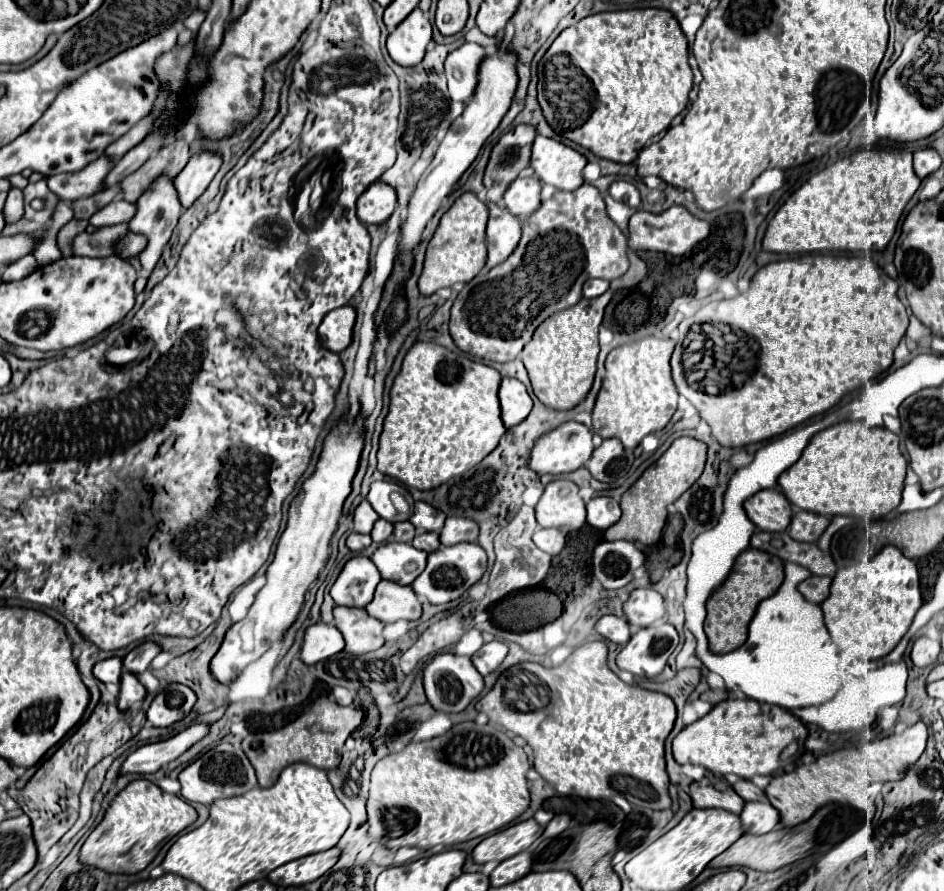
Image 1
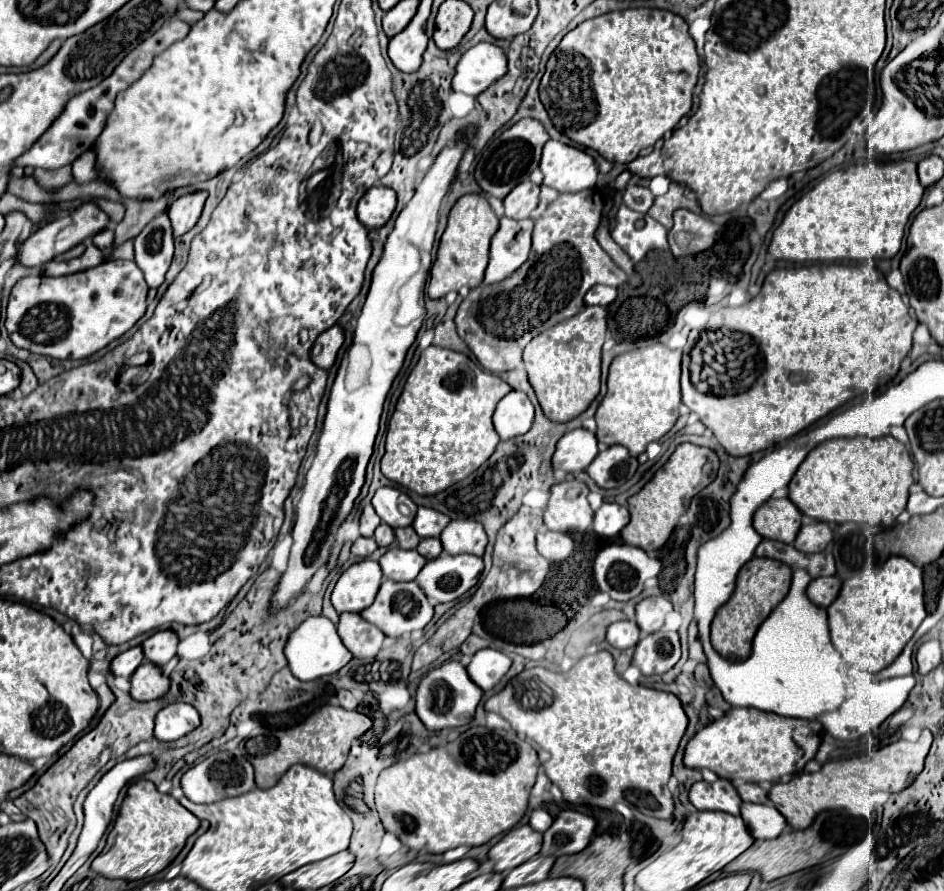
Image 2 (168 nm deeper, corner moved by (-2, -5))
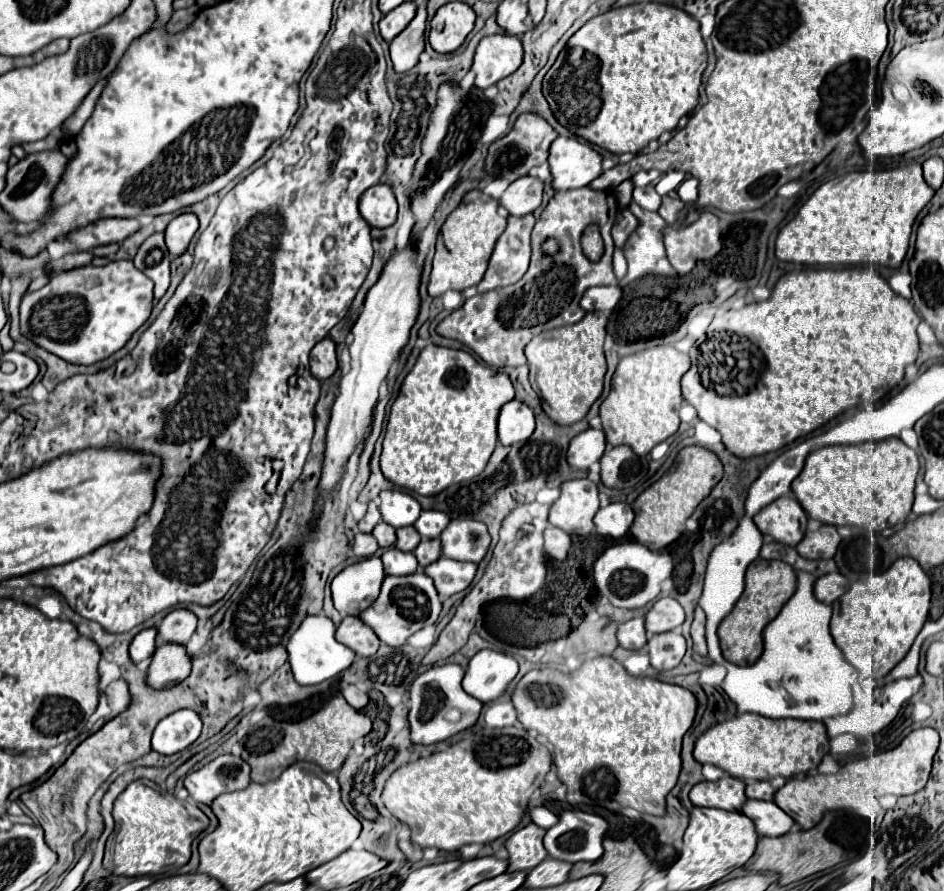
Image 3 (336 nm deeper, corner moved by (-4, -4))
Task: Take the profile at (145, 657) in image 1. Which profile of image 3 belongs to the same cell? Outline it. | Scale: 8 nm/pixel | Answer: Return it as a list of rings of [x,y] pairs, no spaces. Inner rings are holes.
[[[175,608],[173,612],[169,612],[159,630],[159,636],[163,638],[163,642],[173,642],[173,644],[187,644],[189,638],[193,636],[197,626],[197,616],[187,610],[187,608]]]

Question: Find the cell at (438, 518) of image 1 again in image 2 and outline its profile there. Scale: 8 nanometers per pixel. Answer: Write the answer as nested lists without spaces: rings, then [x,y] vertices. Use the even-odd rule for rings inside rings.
[[[419,507],[417,517],[415,517],[415,521],[413,521],[413,529],[417,531],[417,535],[419,535],[421,539],[439,537],[441,531],[445,529],[445,525],[447,525],[449,521],[451,521],[449,517],[445,517],[443,513],[437,513],[435,509]]]

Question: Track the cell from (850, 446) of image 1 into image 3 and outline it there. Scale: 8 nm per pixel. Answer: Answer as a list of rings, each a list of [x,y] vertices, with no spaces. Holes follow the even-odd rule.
[[[887,438],[883,442],[863,442],[855,446],[825,446],[807,456],[805,468],[793,480],[793,492],[803,510],[807,512],[807,516],[823,524],[885,530],[907,520],[914,501],[918,474],[917,452],[907,444],[903,444],[899,438]]]

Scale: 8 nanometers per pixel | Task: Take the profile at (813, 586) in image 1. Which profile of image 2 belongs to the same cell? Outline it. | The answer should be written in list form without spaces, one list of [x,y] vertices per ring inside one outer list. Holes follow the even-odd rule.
[[[817,577],[809,583],[807,597],[819,607],[829,607],[839,595],[839,589],[841,589],[839,577]]]

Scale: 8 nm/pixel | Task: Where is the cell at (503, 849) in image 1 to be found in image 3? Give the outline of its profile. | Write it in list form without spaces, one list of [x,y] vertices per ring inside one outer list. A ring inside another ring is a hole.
[[[527,824],[525,828],[513,832],[509,840],[505,842],[505,848],[509,850],[509,872],[519,870],[531,870],[539,862],[547,858],[547,850],[543,846],[545,830],[537,824]]]

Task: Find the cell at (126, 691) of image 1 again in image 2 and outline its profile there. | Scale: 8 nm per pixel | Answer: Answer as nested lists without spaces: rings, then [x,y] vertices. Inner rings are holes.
[[[143,663],[131,675],[131,697],[135,701],[151,701],[165,695],[169,679],[151,663]]]

